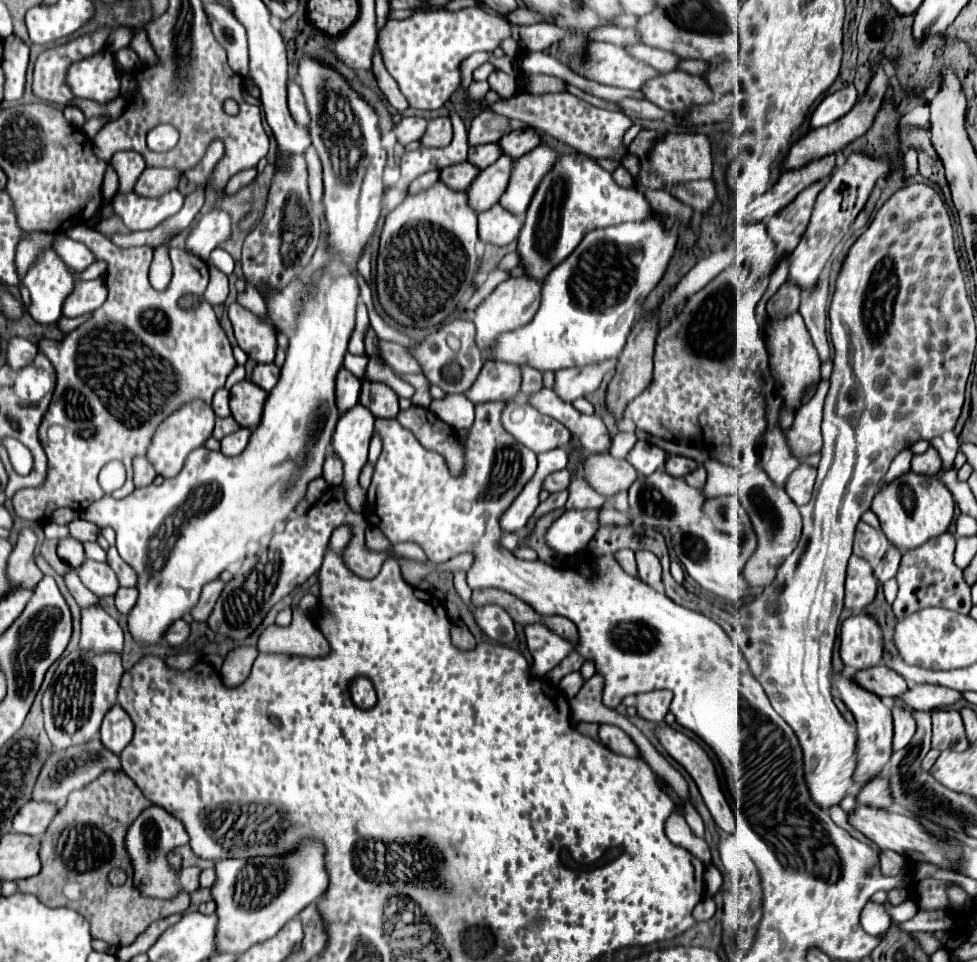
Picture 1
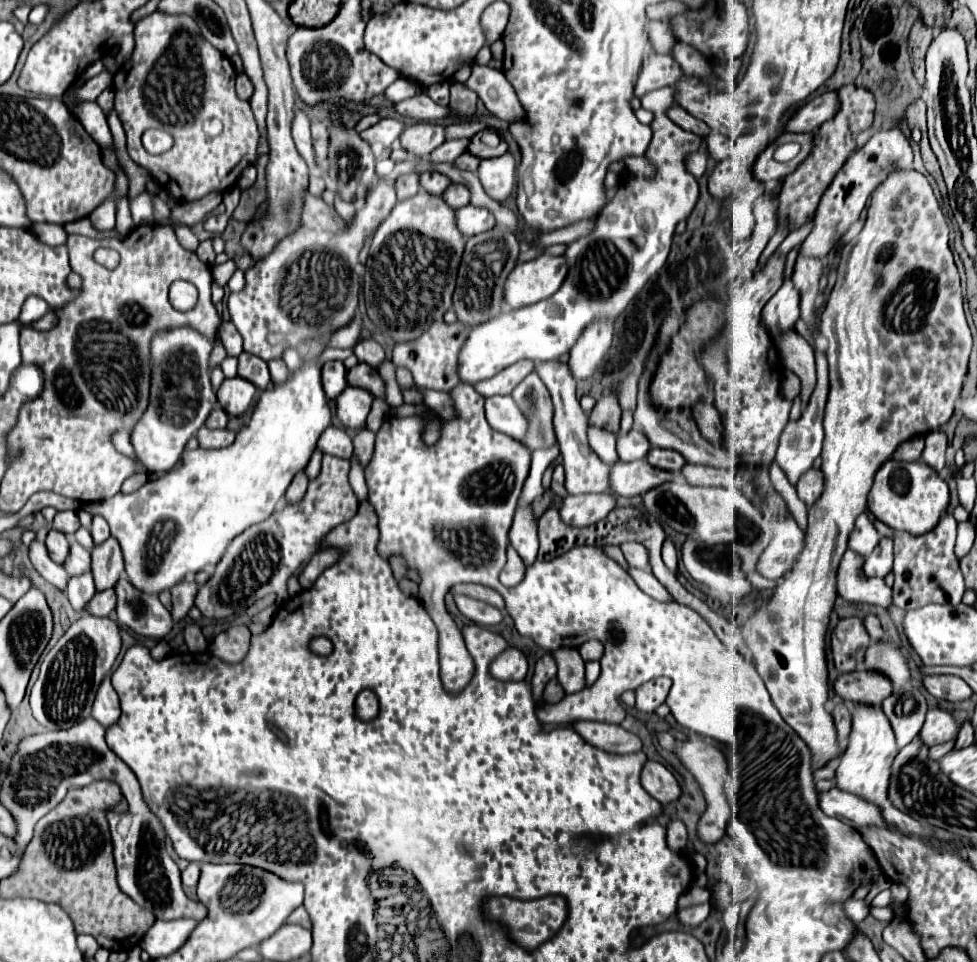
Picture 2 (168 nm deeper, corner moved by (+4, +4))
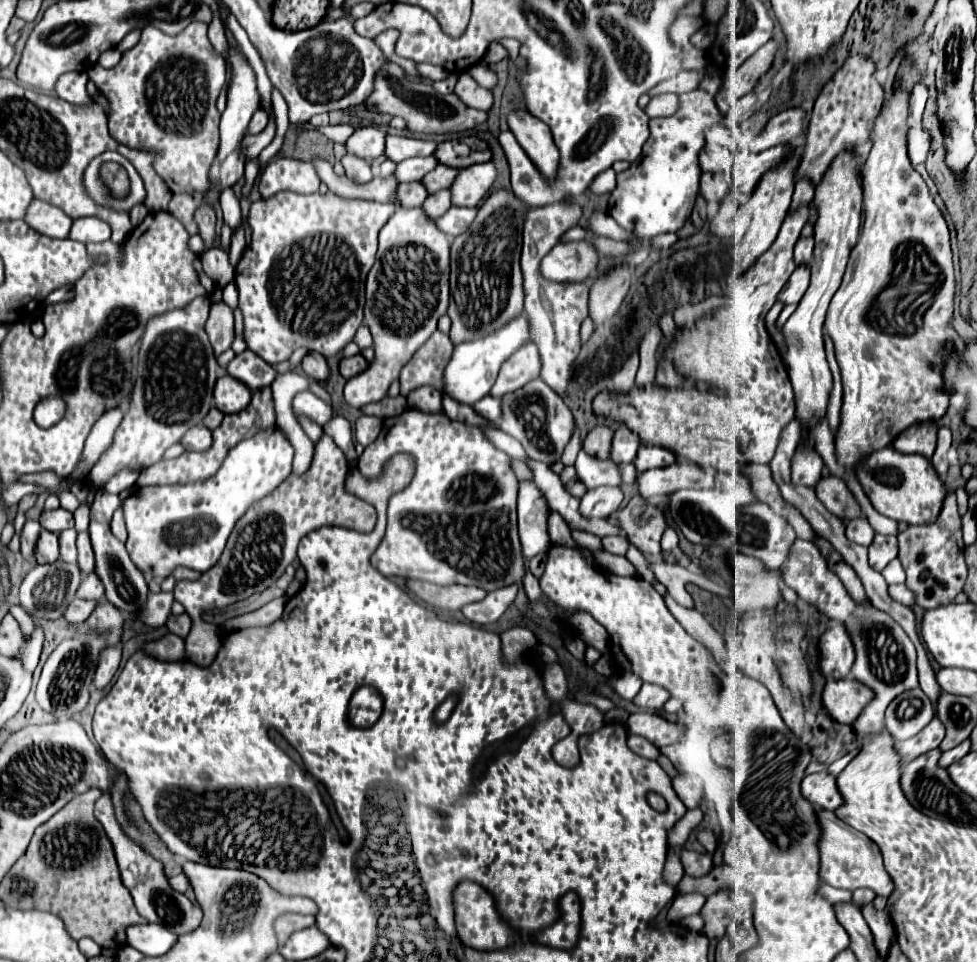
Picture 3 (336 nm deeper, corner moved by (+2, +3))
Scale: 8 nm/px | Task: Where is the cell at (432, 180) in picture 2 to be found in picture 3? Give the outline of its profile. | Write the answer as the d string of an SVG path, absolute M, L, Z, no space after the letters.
M411 181L411 183L401 183L401 189L397 189L397 201L399 205L405 207L417 207L425 201L429 191L421 181Z

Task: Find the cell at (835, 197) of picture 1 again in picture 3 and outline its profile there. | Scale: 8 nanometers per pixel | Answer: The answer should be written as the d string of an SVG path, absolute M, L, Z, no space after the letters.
M913 127L907 133L907 149L909 149L909 159L913 165L919 165L927 159L929 151L929 133L921 127Z

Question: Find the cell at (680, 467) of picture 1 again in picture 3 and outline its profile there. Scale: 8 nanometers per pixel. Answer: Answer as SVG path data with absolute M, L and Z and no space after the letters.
M641 447L635 459L637 469L653 469L653 467L667 467L677 461L675 453L665 449L665 447Z

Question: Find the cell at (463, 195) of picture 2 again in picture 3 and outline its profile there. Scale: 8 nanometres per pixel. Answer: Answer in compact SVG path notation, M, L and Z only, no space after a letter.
M441 189L433 195L429 195L427 201L423 203L425 213L429 213L429 217L433 217L433 219L439 219L451 205L453 203L451 203L451 191L449 189Z

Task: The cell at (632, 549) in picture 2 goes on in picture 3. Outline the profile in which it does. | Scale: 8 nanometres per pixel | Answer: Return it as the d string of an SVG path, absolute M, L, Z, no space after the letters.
M609 535L609 537L603 537L603 547L613 555L627 555L629 541L621 535Z

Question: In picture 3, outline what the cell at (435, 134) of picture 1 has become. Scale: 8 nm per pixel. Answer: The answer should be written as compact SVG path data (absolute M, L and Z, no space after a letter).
M389 135L385 141L385 155L399 163L409 157L425 157L433 155L437 149L437 143L431 139L417 139L417 137L405 137L405 135Z

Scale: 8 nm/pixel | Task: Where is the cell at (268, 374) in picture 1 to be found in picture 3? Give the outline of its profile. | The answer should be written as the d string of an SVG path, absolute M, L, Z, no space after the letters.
M245 349L241 355L235 355L235 359L227 367L227 373L243 381L251 391L269 387L277 375L277 371L269 363L265 363L261 357L257 357L249 349Z

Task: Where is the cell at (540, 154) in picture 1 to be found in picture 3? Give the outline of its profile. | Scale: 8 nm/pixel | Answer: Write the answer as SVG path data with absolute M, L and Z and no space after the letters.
M493 161L479 163L461 171L461 177L451 185L453 205L479 207L497 181L497 167Z

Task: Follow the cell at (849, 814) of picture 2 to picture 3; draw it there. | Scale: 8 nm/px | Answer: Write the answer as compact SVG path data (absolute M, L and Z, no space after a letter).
M827 771L807 775L801 783L801 793L807 801L827 811L835 811L843 805L843 797L837 785L833 783L833 775L829 775Z

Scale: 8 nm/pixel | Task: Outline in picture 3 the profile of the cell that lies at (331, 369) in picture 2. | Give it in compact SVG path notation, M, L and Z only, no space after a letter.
M315 351L309 353L309 355L303 359L301 367L303 367L303 371L305 371L307 377L311 377L311 379L315 379L315 381L319 381L319 383L327 381L329 375L331 375L329 365L327 365L327 357L321 355L321 353L315 353Z

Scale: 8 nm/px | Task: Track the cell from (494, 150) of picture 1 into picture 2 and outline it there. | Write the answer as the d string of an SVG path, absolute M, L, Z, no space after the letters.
M463 154L463 156L459 156L455 162L453 162L453 166L455 168L459 168L459 170L469 170L469 172L475 172L477 170L477 166L479 166L479 158L475 158L475 156L471 156L471 154Z

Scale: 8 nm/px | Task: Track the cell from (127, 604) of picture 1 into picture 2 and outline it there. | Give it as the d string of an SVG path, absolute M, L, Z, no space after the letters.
M103 590L97 592L91 600L91 604L87 606L87 614L91 616L109 616L115 610L115 590Z

